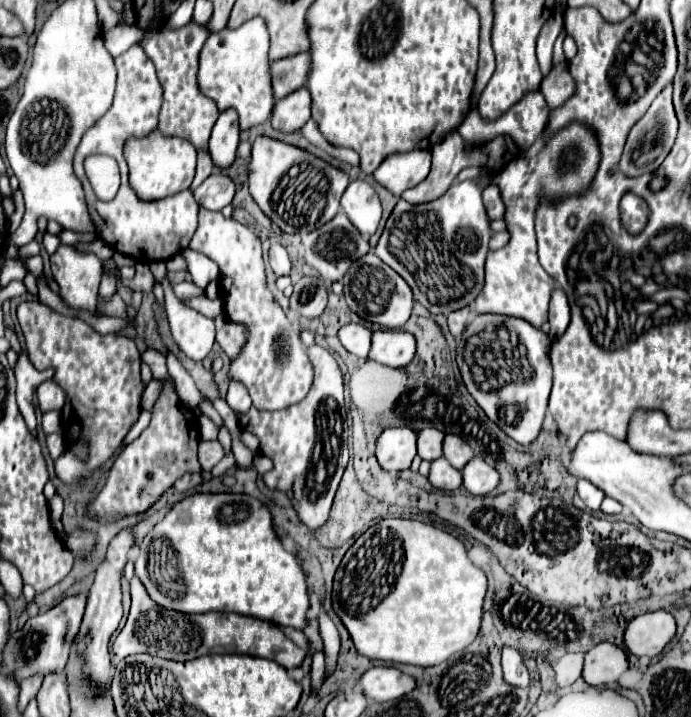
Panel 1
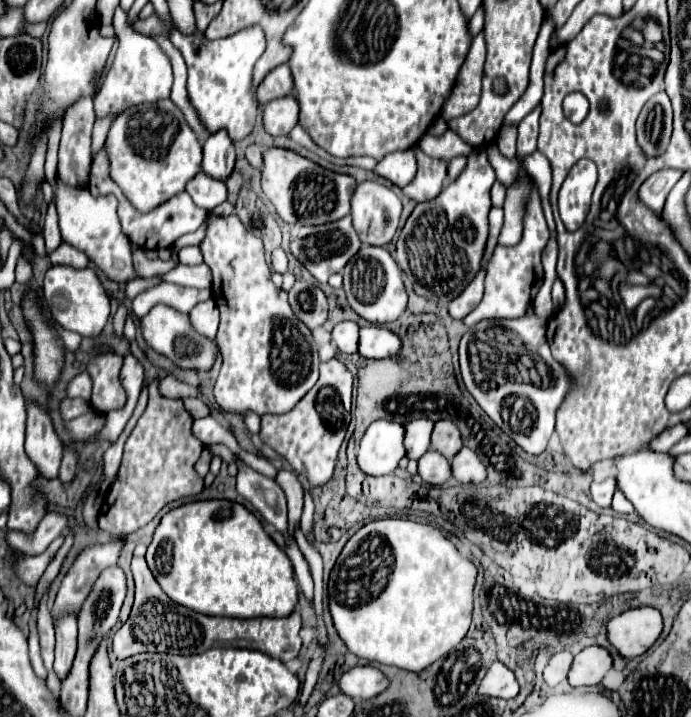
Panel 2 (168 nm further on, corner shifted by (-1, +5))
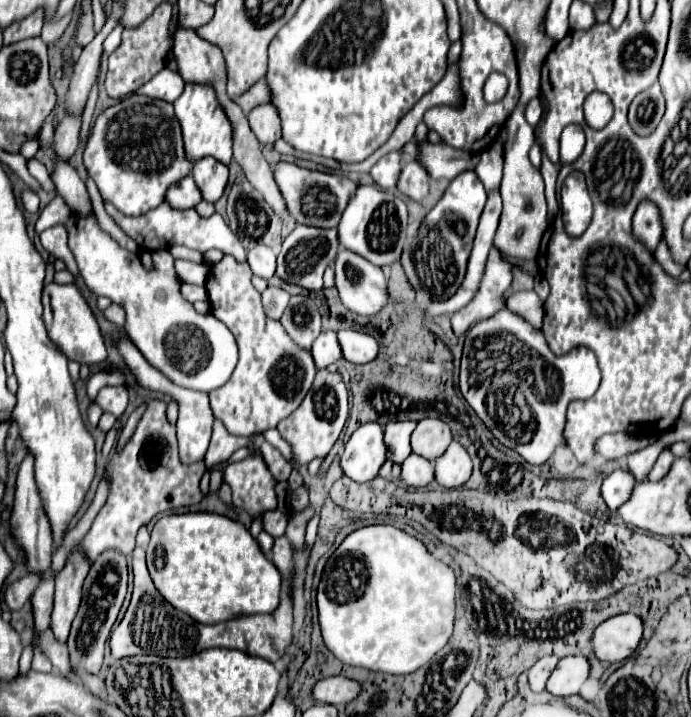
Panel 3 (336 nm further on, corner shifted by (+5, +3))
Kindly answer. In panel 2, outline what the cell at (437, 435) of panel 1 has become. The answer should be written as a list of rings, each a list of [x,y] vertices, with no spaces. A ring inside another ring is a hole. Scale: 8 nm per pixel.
[[[416,419],[412,423],[406,423],[406,457],[408,459],[420,459],[428,447],[430,447],[430,431],[434,429],[434,421],[430,419]]]

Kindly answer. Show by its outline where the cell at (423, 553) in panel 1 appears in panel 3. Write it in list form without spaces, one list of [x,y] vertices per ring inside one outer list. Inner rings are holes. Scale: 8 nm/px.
[[[370,525],[350,533],[328,559],[318,585],[318,613],[324,645],[346,665],[370,671],[408,675],[428,663],[450,639],[454,625],[456,575],[434,559],[412,535],[392,525]]]

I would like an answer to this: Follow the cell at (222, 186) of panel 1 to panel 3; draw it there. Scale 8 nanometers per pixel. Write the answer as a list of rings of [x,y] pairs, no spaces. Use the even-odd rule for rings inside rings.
[[[186,175],[176,185],[172,185],[166,193],[166,203],[170,203],[174,209],[192,209],[202,201],[200,191],[192,179],[192,175]]]

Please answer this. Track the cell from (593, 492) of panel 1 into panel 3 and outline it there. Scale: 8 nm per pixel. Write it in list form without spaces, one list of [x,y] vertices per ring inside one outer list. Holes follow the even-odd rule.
[[[618,469],[604,479],[602,497],[612,511],[618,511],[618,507],[632,495],[634,487],[636,487],[636,479],[632,477],[632,473]]]

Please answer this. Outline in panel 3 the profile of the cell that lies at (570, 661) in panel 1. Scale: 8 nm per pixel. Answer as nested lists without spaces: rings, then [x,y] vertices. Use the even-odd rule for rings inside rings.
[[[548,655],[538,659],[530,669],[528,669],[528,685],[532,691],[544,691],[546,689],[546,681],[552,675],[552,671],[556,669],[558,657],[556,655]]]

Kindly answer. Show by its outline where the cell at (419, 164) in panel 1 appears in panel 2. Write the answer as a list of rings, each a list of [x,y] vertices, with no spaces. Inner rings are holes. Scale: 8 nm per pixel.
[[[406,149],[406,151],[396,151],[386,155],[374,169],[374,173],[378,173],[380,177],[392,181],[398,187],[406,187],[418,169],[418,161],[416,161],[416,153],[414,149]]]

